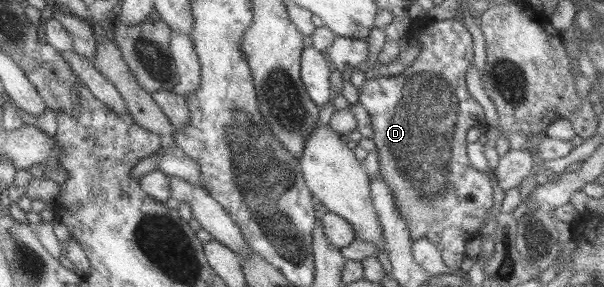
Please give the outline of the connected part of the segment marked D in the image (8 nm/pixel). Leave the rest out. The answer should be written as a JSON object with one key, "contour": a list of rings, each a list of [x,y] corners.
{"contour":[[[423,17],[409,23],[408,37],[418,45],[417,56],[397,75],[365,78],[358,89],[357,103],[367,111],[373,131],[374,150],[378,157],[378,175],[393,197],[399,217],[407,225],[413,240],[427,239],[439,250],[445,267],[458,269],[465,258],[465,243],[478,237],[479,225],[490,209],[492,188],[487,173],[469,167],[465,155],[465,134],[468,129],[481,126],[483,109],[468,94],[465,71],[473,64],[473,43],[463,22],[454,18],[438,23]]]}

